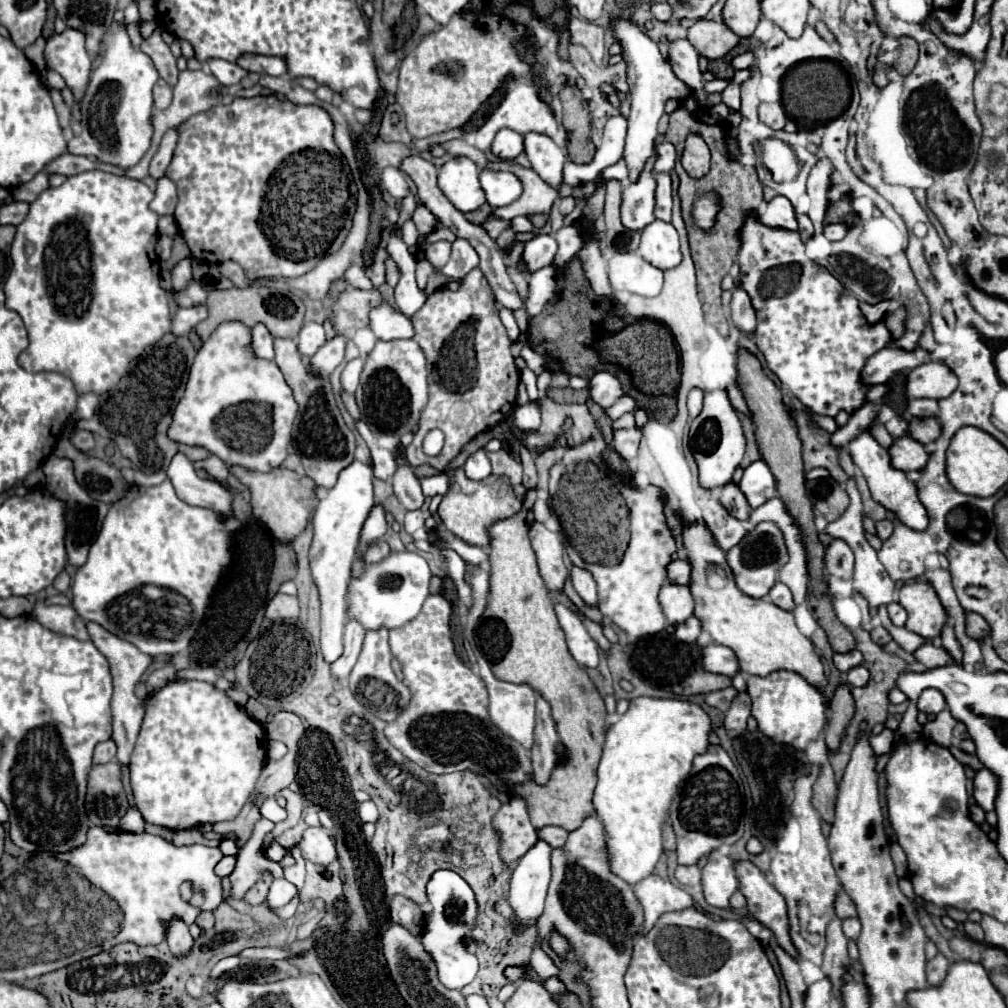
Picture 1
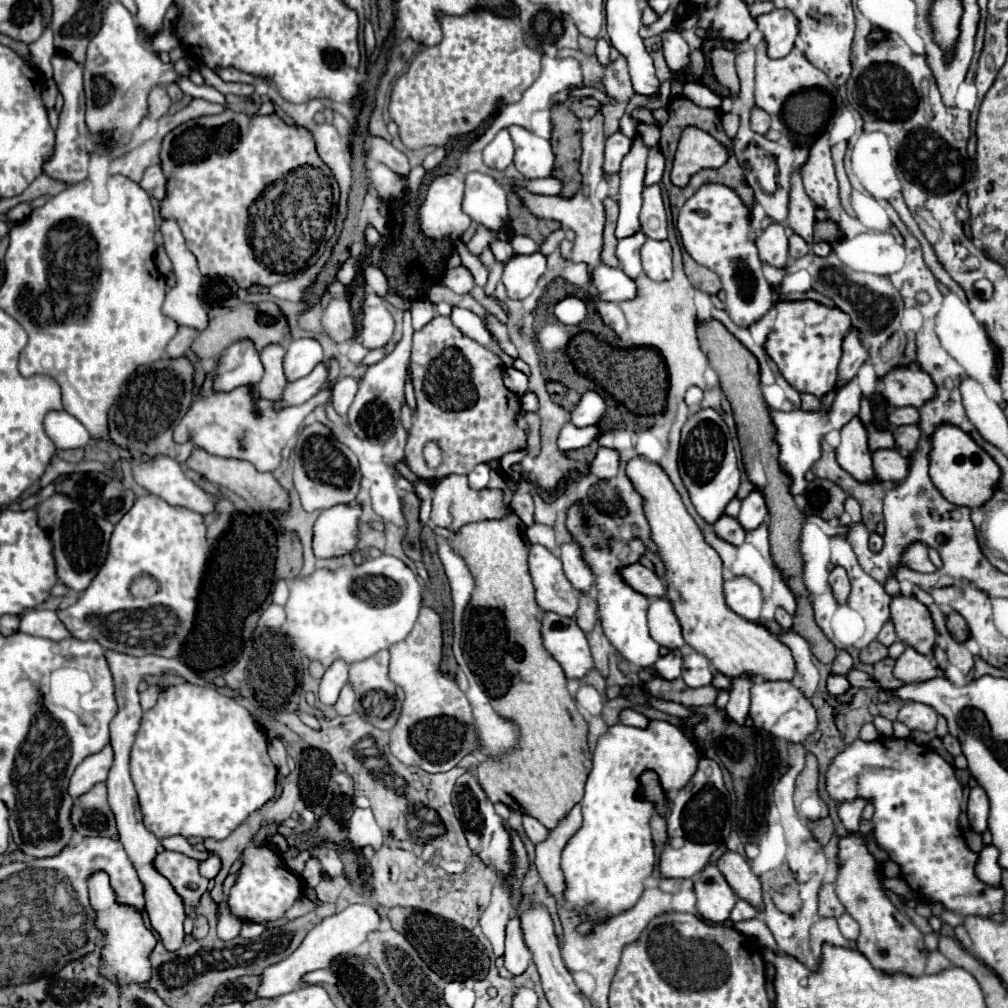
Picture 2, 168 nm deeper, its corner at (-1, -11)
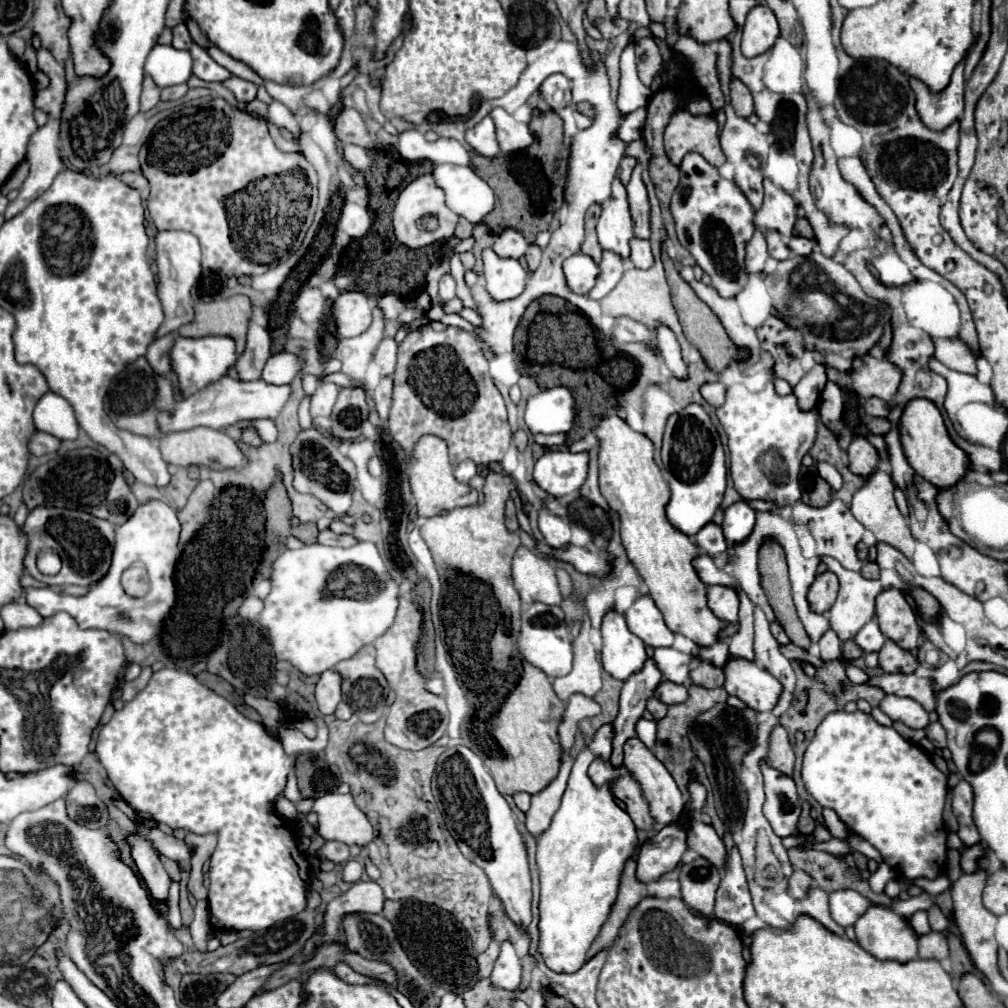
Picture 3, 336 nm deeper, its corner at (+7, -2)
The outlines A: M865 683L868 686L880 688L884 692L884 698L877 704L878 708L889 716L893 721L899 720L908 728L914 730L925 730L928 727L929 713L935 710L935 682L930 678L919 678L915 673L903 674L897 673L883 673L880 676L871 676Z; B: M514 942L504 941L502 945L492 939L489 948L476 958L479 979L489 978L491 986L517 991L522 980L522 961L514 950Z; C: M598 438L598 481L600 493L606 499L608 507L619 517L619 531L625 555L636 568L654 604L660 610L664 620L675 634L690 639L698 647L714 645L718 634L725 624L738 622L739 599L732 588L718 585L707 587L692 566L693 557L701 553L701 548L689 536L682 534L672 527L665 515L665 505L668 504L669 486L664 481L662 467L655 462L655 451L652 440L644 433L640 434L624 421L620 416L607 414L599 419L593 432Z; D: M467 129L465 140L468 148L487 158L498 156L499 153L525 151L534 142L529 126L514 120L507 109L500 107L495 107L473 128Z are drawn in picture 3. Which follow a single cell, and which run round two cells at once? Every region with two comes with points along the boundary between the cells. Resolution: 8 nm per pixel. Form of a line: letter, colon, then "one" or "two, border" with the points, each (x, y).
A: two, border (885, 695), (893, 694), (911, 697), (929, 712)
B: two, border (501, 945), (495, 961), (489, 977)
C: two, border (707, 587), (707, 607), (723, 623)
D: two, border (489, 114), (495, 131), (496, 143), (501, 152)

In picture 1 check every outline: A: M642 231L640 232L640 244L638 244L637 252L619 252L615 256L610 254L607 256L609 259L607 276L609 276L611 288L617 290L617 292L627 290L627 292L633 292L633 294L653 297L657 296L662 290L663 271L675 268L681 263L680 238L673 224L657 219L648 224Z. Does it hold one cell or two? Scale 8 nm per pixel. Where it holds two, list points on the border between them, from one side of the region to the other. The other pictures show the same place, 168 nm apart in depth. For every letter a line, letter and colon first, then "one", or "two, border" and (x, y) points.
A: two, border (636, 253), (649, 262), (662, 271)

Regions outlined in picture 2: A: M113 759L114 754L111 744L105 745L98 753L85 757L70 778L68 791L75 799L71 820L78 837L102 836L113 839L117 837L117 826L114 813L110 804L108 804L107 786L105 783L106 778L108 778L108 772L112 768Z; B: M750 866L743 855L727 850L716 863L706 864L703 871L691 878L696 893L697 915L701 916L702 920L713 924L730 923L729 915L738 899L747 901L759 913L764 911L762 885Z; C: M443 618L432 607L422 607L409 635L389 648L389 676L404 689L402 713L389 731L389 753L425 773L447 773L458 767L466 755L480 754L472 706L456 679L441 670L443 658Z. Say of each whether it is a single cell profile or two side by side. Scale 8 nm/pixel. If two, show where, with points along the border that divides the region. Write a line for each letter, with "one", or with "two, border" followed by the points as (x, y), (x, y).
A: two, border (104, 782), (96, 782), (75, 799)
B: two, border (715, 863), (733, 892), (739, 898)
C: one

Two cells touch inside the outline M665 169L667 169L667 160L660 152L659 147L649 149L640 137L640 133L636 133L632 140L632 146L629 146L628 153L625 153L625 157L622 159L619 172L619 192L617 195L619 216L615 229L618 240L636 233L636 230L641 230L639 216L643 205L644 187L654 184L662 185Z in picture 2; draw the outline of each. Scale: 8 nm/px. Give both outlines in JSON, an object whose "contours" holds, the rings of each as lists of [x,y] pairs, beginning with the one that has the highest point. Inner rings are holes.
{"contours":[[[[636,133],[632,146],[629,146],[628,153],[622,159],[619,172],[619,216],[615,229],[618,240],[641,230],[639,216],[643,205],[642,193],[648,155],[648,145],[642,140],[640,133]]],[[[659,147],[649,149],[647,159],[646,176],[644,179],[645,186],[659,184],[662,185],[663,175],[667,169],[667,160],[660,152]]]]}

